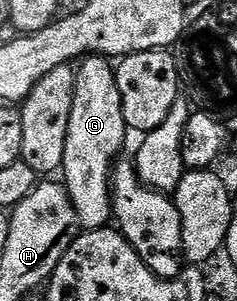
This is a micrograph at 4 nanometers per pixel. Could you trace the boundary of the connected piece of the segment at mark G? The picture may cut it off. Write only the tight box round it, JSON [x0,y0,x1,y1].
[61,55,129,231]

